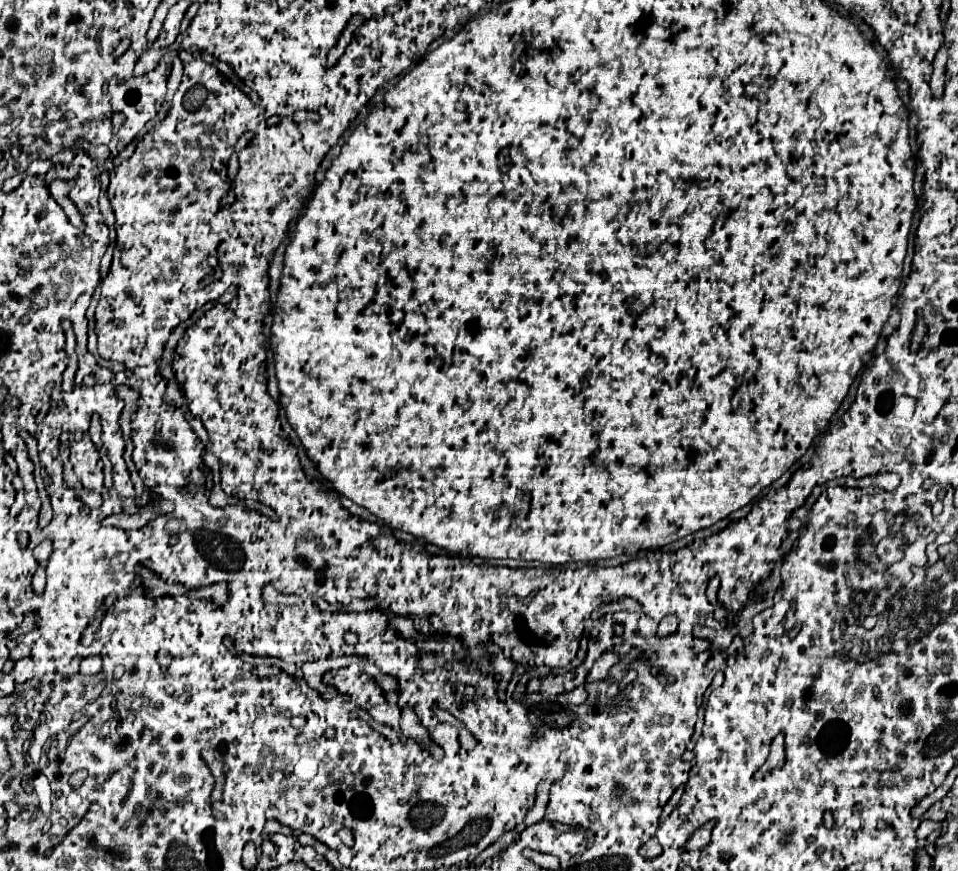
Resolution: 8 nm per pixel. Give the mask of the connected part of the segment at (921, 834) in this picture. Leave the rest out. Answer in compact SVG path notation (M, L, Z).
M923 820L916 830L916 837L918 839L924 839L928 837L934 830L942 827L942 822L932 822L929 820Z

